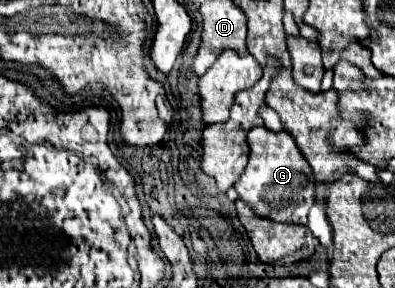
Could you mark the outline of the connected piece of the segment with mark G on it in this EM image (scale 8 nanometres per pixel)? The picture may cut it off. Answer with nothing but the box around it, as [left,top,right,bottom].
[236,127,316,225]

